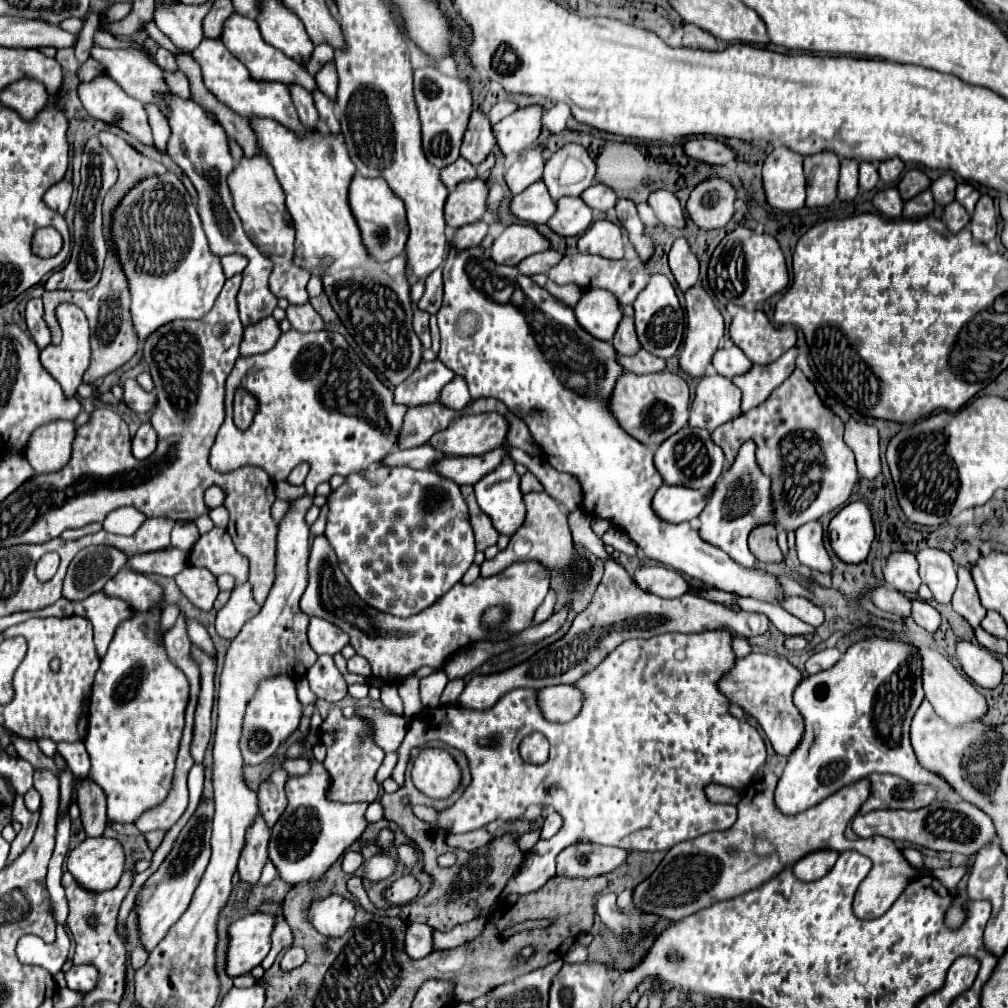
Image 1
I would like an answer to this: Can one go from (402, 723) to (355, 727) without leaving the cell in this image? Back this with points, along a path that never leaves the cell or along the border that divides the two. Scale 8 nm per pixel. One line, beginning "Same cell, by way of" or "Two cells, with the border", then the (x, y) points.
Two cells, with the border (355, 714), (373, 724), (375, 743), (386, 754)

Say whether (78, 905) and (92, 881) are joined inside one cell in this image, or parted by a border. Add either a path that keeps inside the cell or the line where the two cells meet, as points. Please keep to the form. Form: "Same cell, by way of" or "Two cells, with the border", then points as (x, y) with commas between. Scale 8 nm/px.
Two cells, with the border (68, 872), (77, 881), (79, 887), (88, 891), (91, 895), (103, 894), (114, 889), (125, 872)

